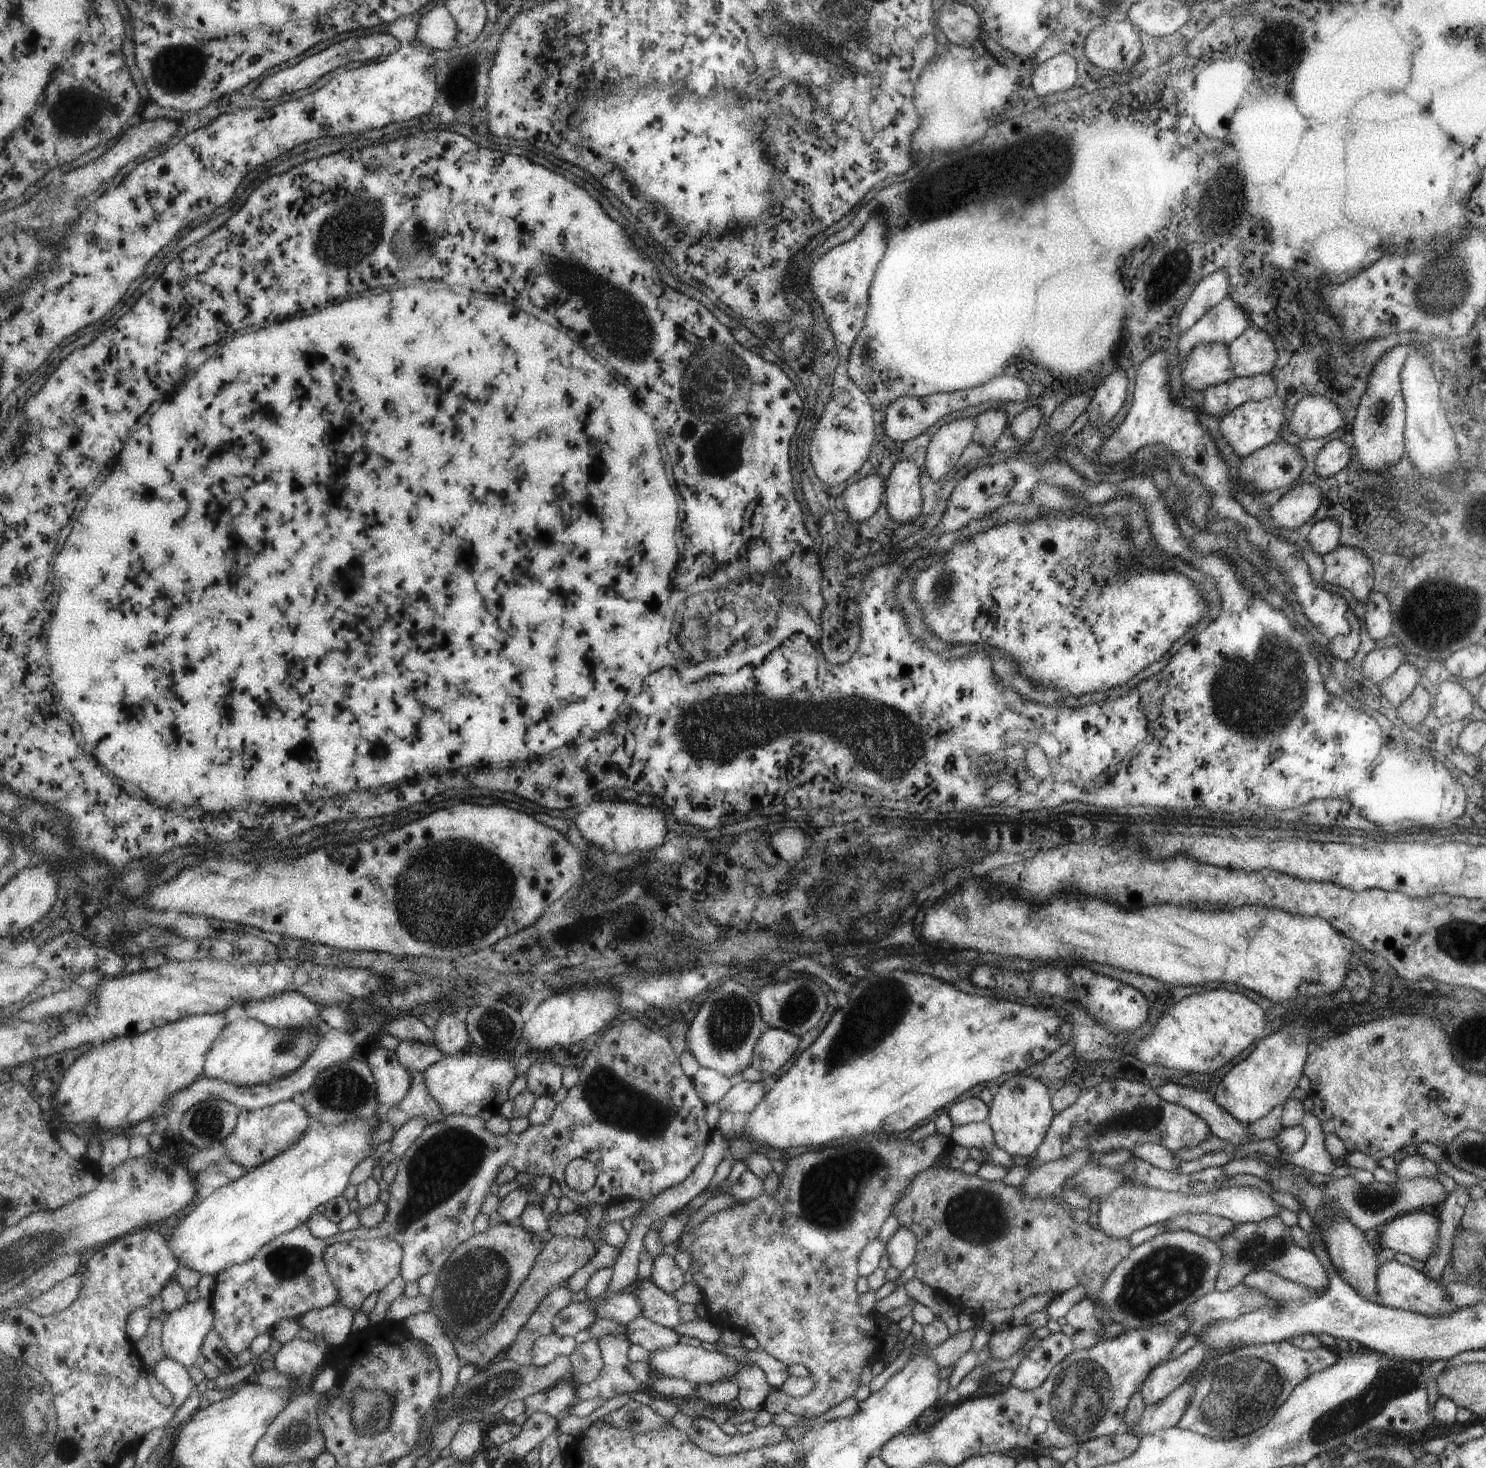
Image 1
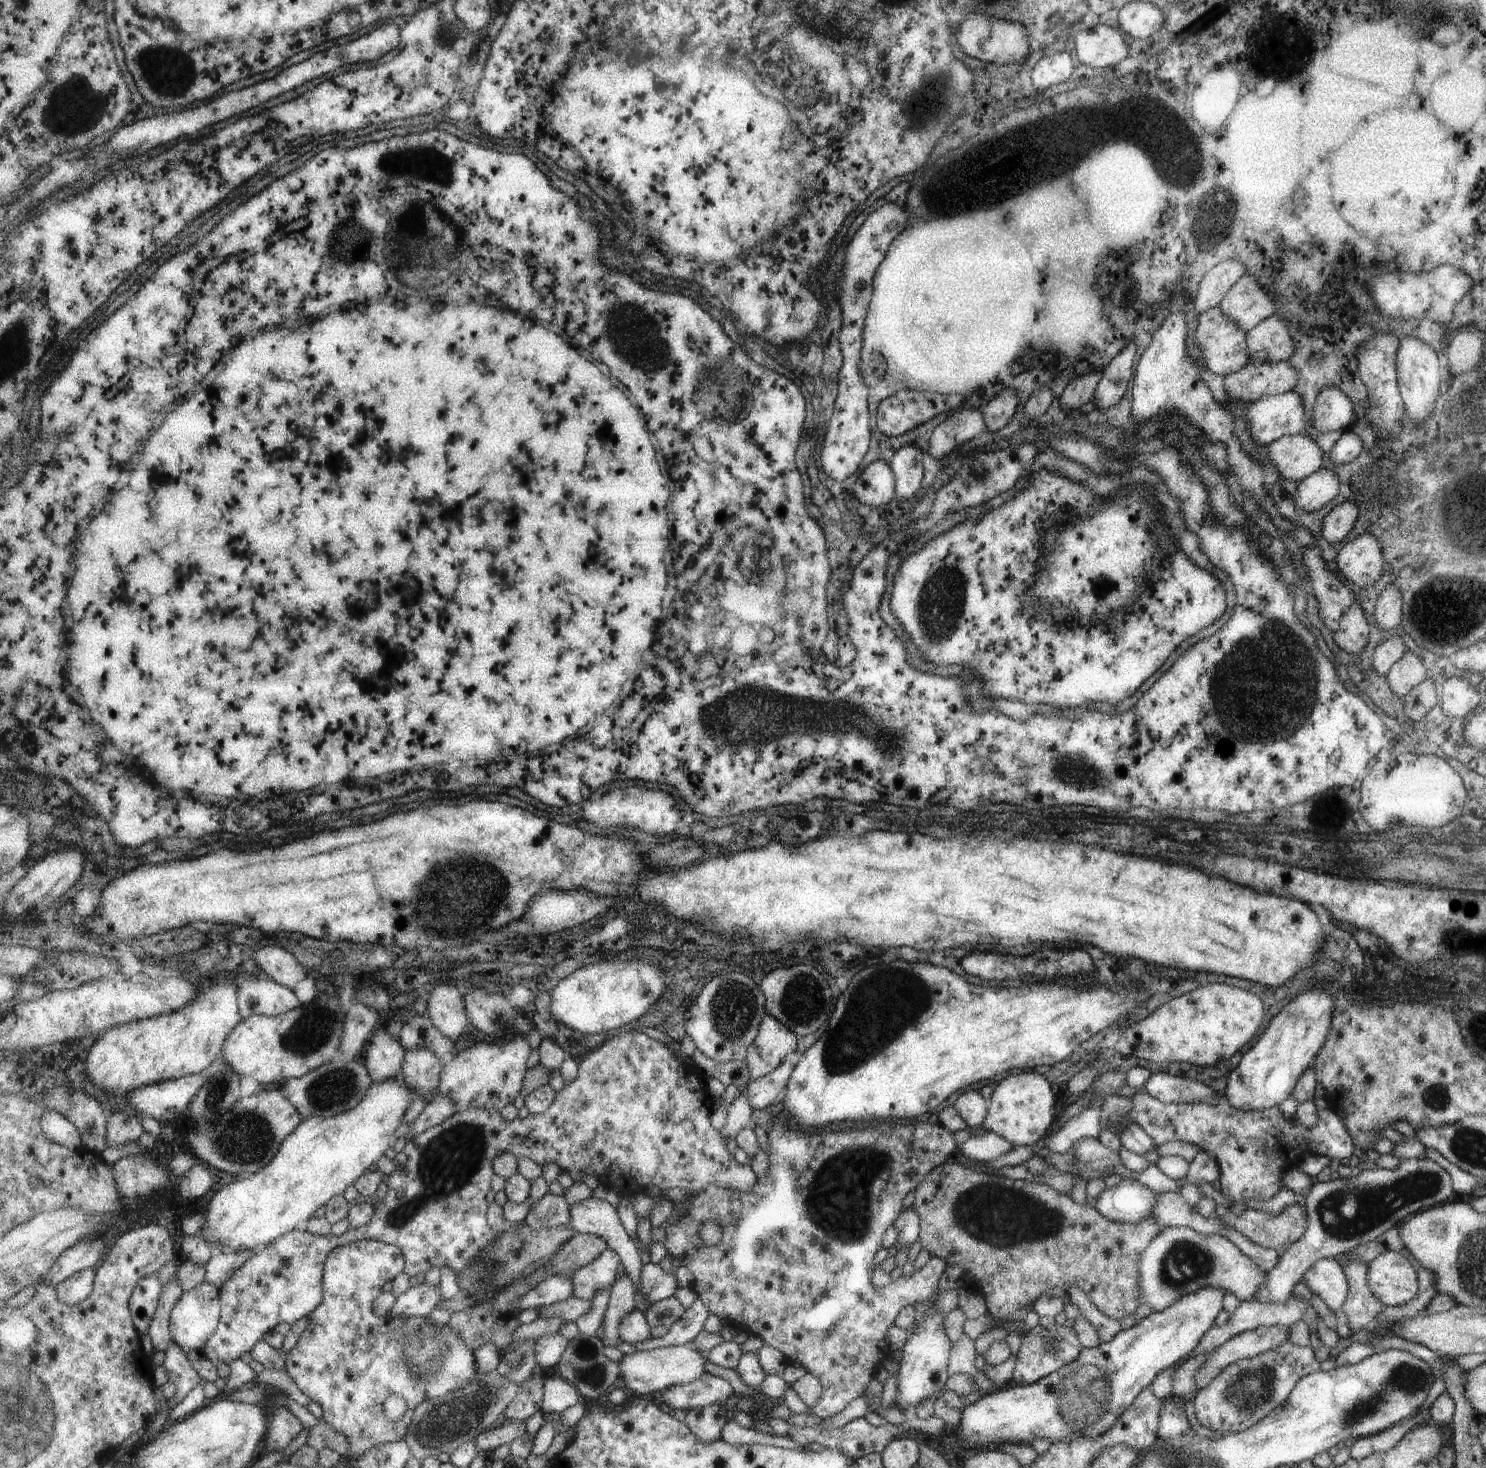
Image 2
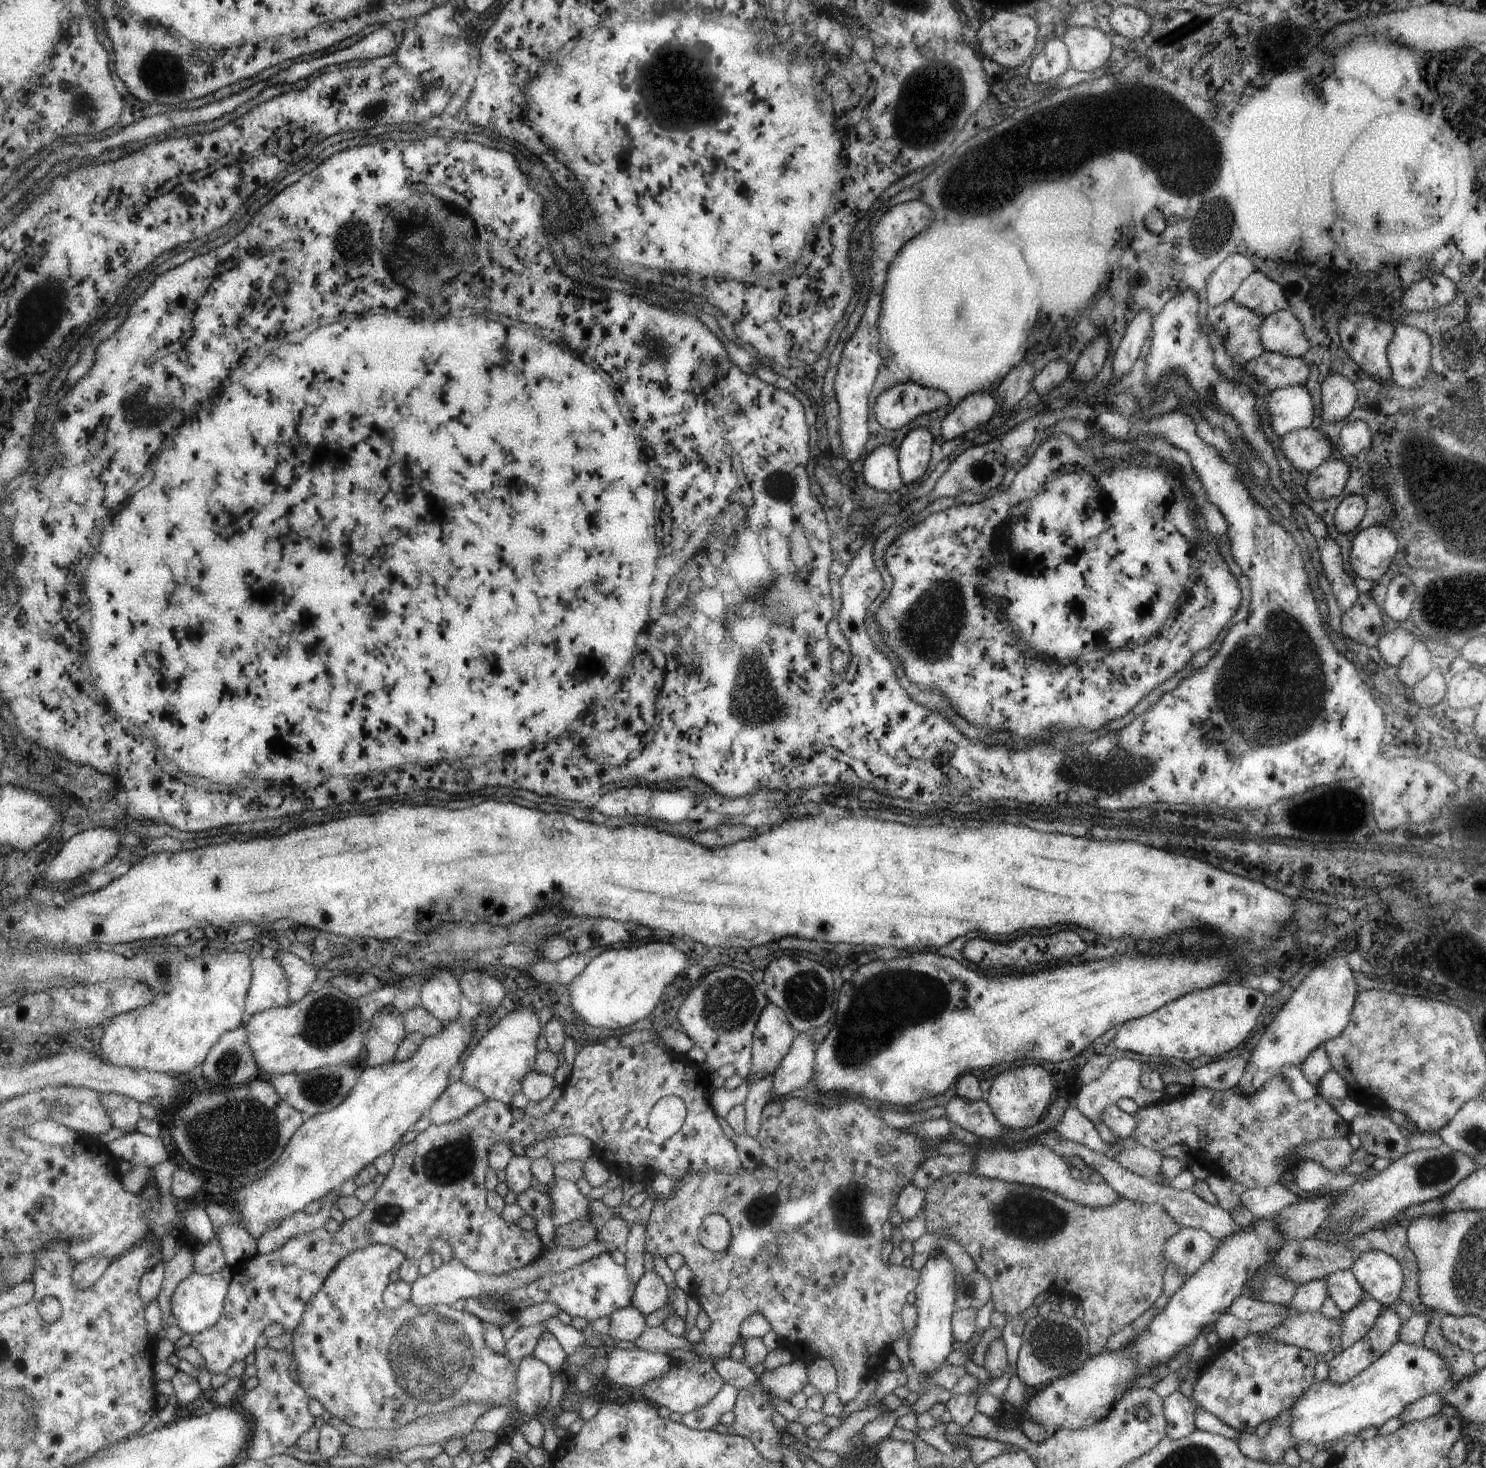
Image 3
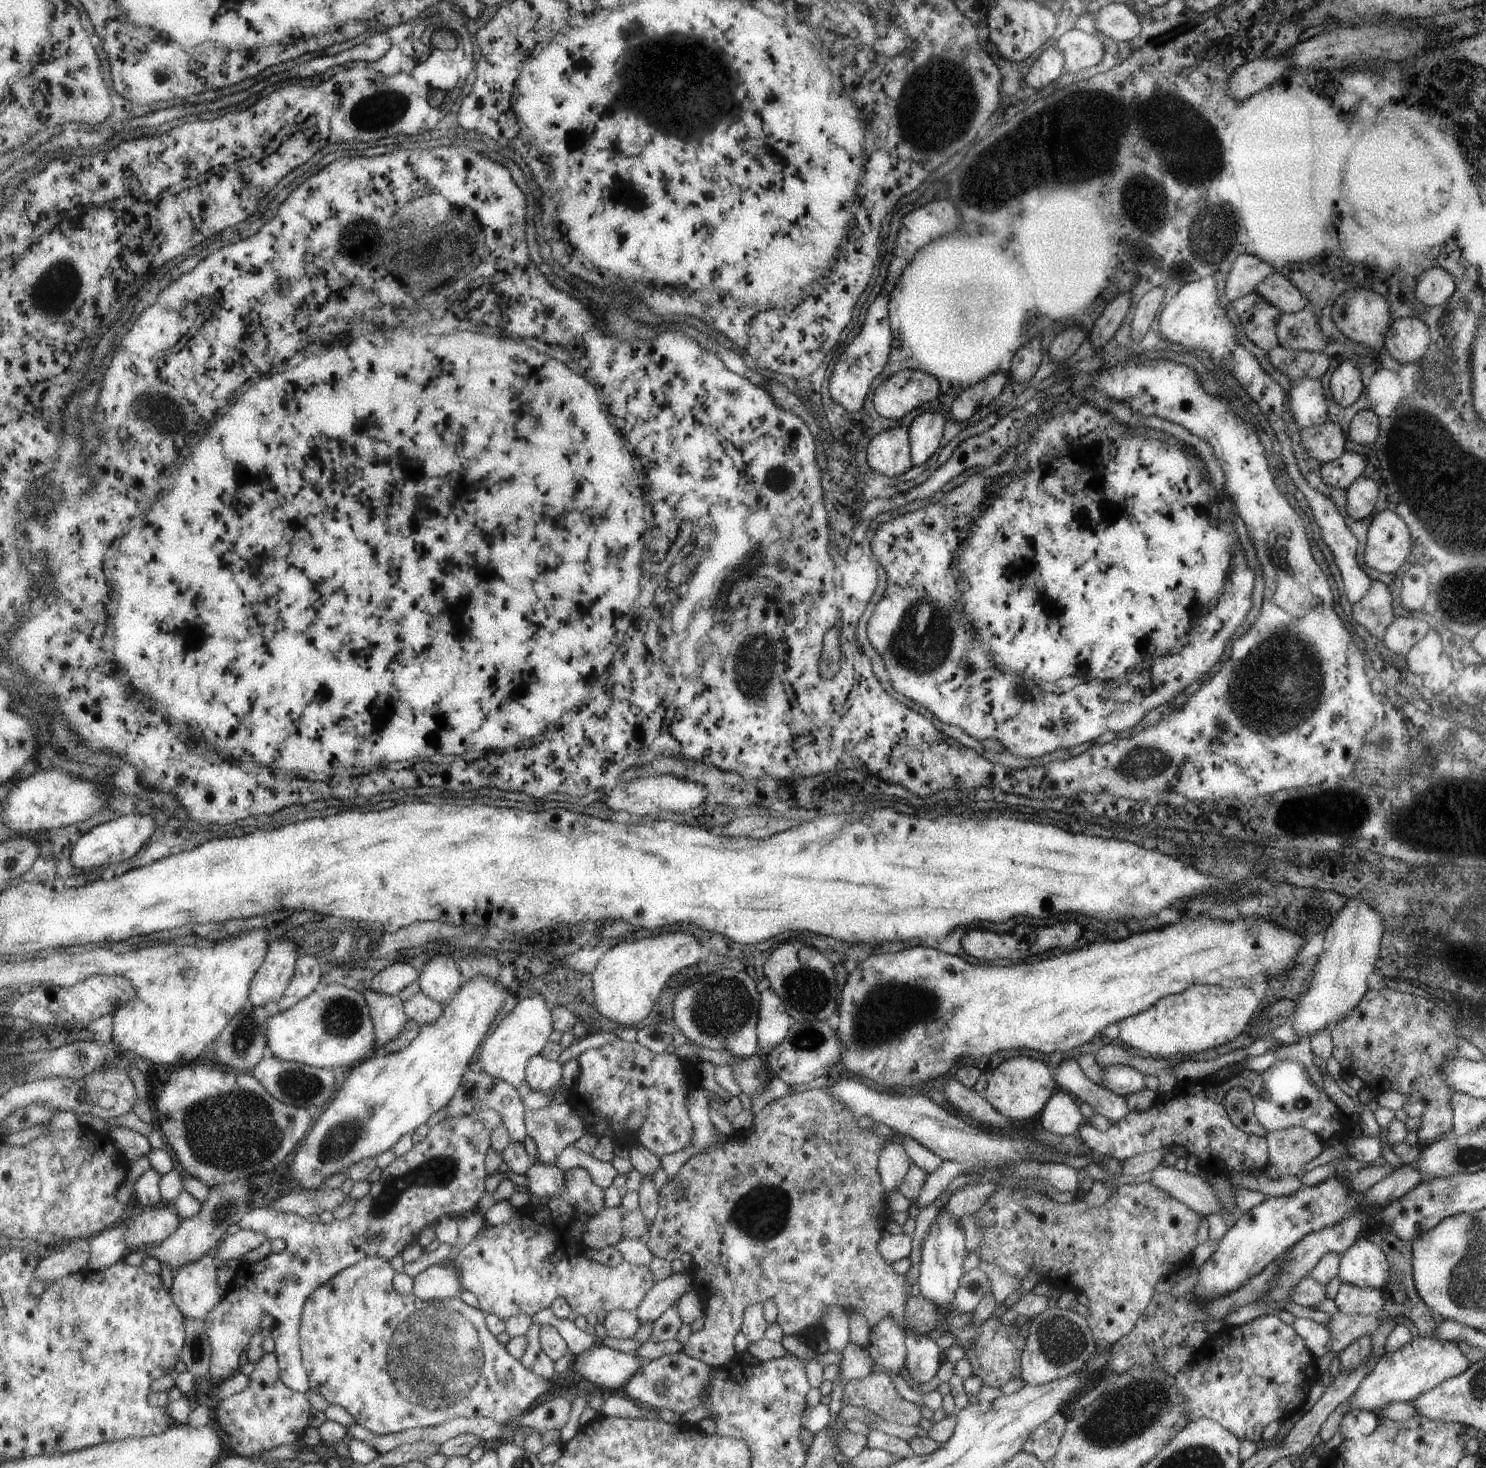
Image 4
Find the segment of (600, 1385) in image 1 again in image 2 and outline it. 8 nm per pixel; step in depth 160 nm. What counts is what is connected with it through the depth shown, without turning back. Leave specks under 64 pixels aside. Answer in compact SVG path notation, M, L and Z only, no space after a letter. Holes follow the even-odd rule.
M625 1270L616 1280L610 1292L608 1307L605 1311L602 1339L606 1346L615 1347L623 1341L619 1332L622 1320L637 1308L636 1294L638 1293L638 1286Z

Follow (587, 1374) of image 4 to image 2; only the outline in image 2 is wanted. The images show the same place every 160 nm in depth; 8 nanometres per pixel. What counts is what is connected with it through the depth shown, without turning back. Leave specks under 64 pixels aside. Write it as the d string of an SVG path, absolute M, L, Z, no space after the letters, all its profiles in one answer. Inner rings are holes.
M687 1345L657 1347L652 1350L635 1351L624 1355L620 1362L621 1377L625 1386L634 1394L644 1396L645 1394L660 1395L663 1390L670 1386L688 1383L697 1380L705 1373L707 1364L706 1354Z

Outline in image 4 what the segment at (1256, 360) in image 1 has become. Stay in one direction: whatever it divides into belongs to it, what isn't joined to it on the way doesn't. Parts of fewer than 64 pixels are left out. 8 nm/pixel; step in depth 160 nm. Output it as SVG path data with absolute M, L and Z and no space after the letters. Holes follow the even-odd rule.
M1309 306L1294 313L1283 313L1278 320L1277 337L1278 344L1286 349L1319 352L1326 347L1326 336Z

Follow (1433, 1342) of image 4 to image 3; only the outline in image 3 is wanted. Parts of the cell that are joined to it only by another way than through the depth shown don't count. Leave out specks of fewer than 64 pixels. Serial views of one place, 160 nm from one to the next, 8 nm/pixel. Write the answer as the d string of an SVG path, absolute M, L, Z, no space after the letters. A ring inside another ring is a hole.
M1400 1341L1363 1368L1357 1376L1335 1384L1334 1381L1313 1380L1306 1392L1297 1396L1289 1408L1289 1448L1304 1443L1314 1446L1333 1444L1343 1434L1357 1435L1363 1428L1377 1429L1387 1420L1398 1417L1405 1407L1427 1394L1437 1393L1441 1382L1450 1380L1450 1368L1437 1352L1420 1345L1407 1345Z

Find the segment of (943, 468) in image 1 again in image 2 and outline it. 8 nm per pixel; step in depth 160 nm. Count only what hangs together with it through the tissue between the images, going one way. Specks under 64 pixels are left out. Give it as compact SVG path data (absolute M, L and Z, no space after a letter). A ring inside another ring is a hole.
M981 408L949 413L949 416L932 430L928 440L928 453L933 458L941 458L955 446L961 446L973 437L979 436L985 428Z

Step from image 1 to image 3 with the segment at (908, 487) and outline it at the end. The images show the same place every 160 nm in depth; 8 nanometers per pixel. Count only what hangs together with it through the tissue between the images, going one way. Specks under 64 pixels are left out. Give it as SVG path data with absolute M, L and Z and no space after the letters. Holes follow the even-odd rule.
M915 427L898 444L898 469L903 484L919 478L925 472L933 442L928 428Z

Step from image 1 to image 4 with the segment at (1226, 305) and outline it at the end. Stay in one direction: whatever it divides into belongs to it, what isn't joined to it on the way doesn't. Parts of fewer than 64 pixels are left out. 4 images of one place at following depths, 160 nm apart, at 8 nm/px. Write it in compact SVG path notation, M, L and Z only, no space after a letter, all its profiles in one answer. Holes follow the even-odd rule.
M1275 271L1266 276L1253 293L1262 296L1269 304L1275 305L1282 313L1294 313L1307 307L1306 298L1281 271Z

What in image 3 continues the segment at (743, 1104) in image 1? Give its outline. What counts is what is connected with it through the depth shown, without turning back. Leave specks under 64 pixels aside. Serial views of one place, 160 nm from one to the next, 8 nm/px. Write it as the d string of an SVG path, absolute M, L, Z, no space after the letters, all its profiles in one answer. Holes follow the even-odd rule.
M795 1033L789 1050L779 1062L771 1080L771 1096L786 1098L798 1088L803 1087L811 1078L813 1070L813 1054L816 1043L809 1033Z

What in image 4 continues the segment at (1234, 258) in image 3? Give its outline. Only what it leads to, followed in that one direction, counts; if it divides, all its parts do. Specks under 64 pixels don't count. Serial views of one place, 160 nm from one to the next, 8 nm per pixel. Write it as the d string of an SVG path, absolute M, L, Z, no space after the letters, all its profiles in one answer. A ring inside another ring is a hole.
M1239 255L1231 264L1230 275L1225 280L1224 295L1229 301L1253 293L1255 286L1276 270L1259 257Z

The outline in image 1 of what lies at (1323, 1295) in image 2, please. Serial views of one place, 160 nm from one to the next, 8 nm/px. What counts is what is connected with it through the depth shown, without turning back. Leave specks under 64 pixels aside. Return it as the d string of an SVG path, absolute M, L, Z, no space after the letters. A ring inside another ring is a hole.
M1271 1215L1257 1222L1236 1224L1231 1232L1228 1232L1223 1238L1215 1241L1222 1252L1222 1267L1216 1276L1214 1290L1217 1292L1228 1291L1236 1284L1241 1283L1247 1273L1250 1273L1252 1270L1263 1269L1264 1271L1273 1272L1273 1274L1280 1276L1282 1279L1290 1280L1312 1291L1323 1294L1328 1288L1328 1276L1324 1266L1321 1266L1320 1260L1315 1256L1315 1253L1300 1249L1293 1243L1293 1240L1289 1236L1289 1229L1289 1227L1281 1223L1277 1215Z

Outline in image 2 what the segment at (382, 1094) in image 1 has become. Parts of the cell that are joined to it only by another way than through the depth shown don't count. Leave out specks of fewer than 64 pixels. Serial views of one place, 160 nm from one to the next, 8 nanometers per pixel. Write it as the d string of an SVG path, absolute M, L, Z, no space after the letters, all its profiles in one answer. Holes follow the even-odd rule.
M387 1026L375 1030L365 1047L366 1065L374 1082L383 1082L393 1077L402 1076L402 1066L406 1048L399 1038L395 1038Z

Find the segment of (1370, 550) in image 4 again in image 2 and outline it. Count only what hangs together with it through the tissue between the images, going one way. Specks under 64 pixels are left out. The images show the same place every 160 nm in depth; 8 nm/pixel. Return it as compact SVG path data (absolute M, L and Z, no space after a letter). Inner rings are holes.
M1363 533L1343 544L1337 551L1335 564L1345 580L1358 587L1370 586L1381 576L1381 546L1371 534Z

